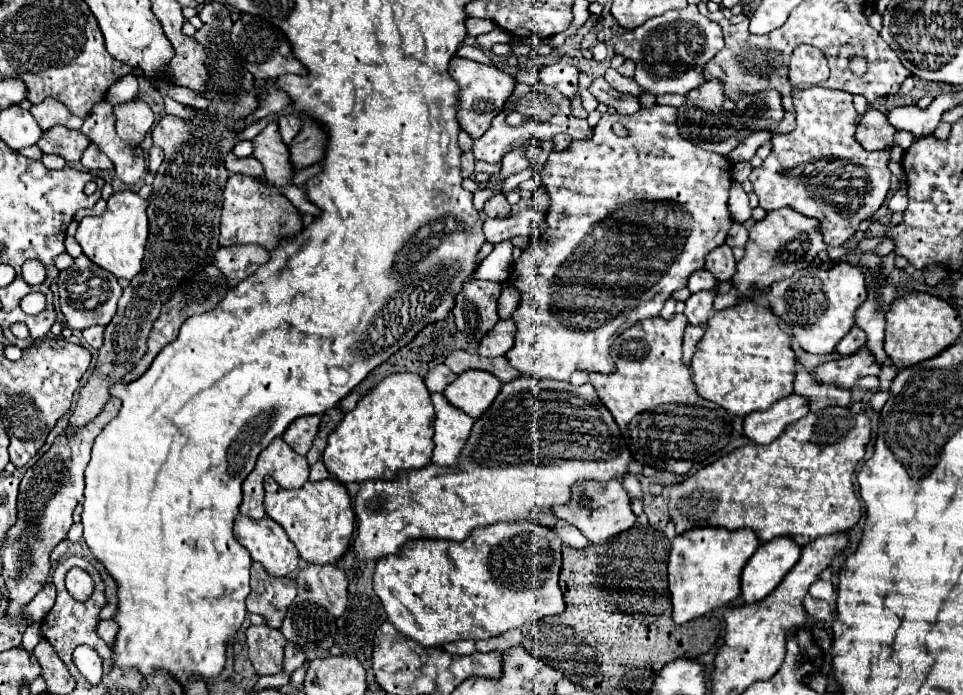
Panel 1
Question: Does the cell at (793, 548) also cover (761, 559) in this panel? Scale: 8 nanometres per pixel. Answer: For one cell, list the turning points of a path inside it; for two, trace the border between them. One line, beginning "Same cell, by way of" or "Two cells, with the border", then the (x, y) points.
Same cell, by way of (772, 555)

